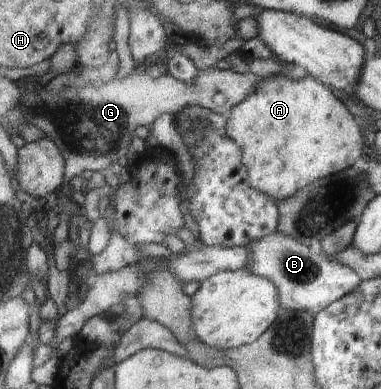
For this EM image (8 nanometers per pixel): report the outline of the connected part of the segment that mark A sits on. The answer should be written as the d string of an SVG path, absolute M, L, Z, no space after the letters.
M282 75L261 78L255 92L229 111L225 133L241 151L247 182L256 191L268 194L277 204L321 177L350 168L362 155L364 147L360 127L352 113L330 89L310 75L296 80Z

